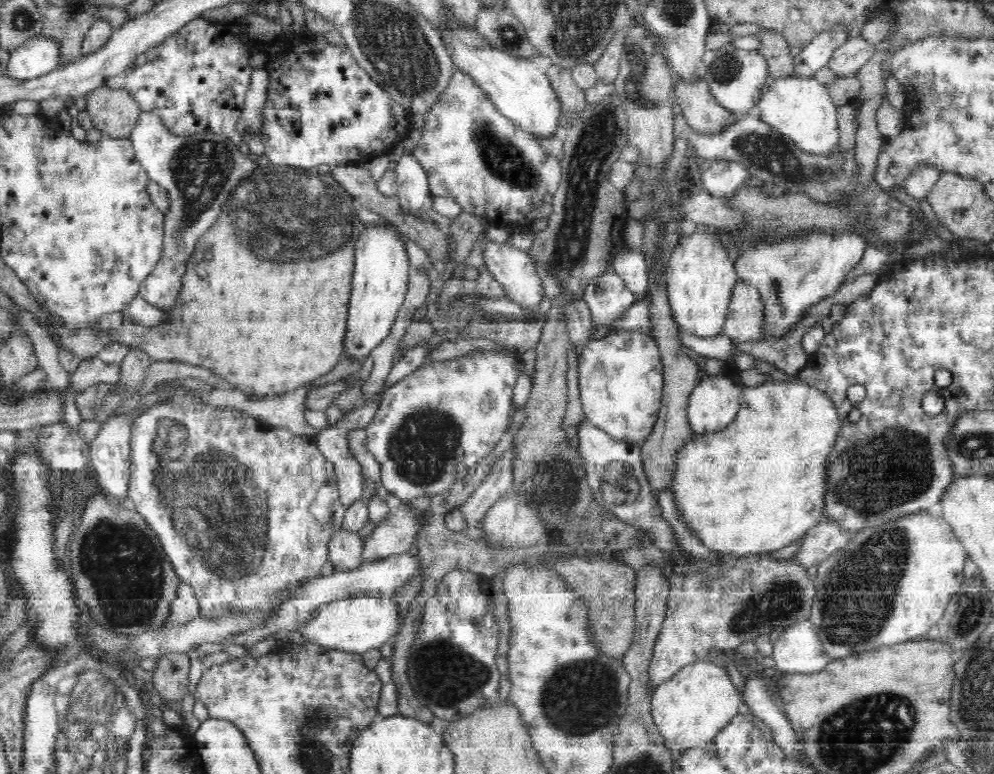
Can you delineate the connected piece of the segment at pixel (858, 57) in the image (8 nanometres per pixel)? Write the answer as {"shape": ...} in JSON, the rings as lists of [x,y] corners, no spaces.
{"shape":[[[858,35],[846,39],[846,42],[834,51],[827,64],[828,68],[840,77],[854,75],[872,58],[875,49],[875,45]]]}

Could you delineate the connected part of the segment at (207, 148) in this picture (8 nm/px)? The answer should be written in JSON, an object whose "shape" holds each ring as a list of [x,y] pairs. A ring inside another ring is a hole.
{"shape":[[[155,112],[140,113],[129,139],[149,180],[164,187],[172,201],[170,210],[164,213],[162,256],[142,282],[138,294],[148,304],[165,310],[178,298],[187,260],[192,256],[198,239],[216,222],[222,206],[230,198],[230,192],[240,184],[240,180],[249,179],[258,165],[248,155],[240,153],[234,136],[226,137],[210,131],[178,136]]]}

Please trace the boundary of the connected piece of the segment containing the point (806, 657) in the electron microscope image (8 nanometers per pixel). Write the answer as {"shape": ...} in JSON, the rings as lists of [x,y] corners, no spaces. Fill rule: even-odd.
{"shape":[[[812,619],[786,628],[773,644],[772,657],[776,672],[782,673],[815,673],[831,661]]]}

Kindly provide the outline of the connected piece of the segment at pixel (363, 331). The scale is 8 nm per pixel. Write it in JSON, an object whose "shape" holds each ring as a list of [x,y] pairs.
{"shape":[[[364,225],[359,231],[343,358],[350,355],[363,363],[369,352],[389,335],[407,293],[410,267],[406,245],[396,226]]]}

